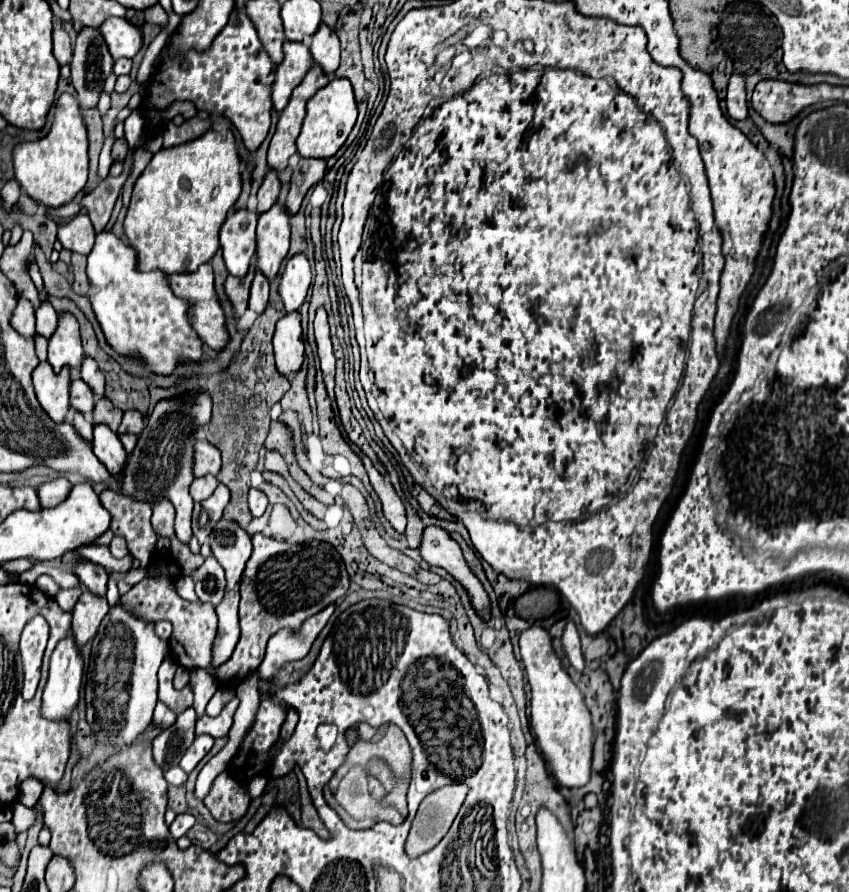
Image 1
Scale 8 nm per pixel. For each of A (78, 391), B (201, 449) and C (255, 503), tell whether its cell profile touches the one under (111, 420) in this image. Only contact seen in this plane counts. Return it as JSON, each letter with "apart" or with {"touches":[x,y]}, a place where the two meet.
{"A":{"touches":[92,407]},"B":"apart","C":"apart"}

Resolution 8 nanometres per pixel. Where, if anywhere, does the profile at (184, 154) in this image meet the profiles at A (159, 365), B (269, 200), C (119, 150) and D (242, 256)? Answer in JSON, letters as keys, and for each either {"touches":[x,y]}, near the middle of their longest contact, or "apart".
{"A":{"touches":[137,262]},"B":"apart","C":"apart","D":{"touches":[220,227]}}

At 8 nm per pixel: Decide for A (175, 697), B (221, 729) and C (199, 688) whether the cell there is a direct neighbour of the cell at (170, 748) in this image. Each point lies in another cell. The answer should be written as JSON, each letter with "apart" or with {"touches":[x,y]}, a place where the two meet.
{"A":{"touches":[184,709]},"B":{"touches":[194,726]},"C":{"touches":[195,712]}}

